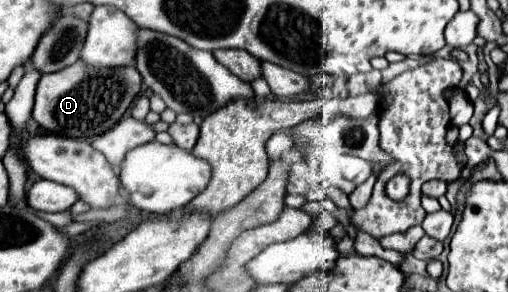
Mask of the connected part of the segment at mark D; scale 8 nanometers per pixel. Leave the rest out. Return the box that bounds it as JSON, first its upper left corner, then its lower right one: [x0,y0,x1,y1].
[33,60,141,138]

